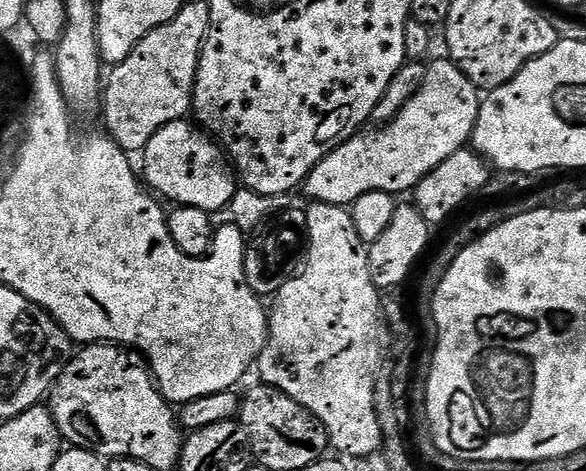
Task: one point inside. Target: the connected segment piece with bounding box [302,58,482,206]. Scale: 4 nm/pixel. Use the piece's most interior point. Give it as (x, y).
(439, 120)

